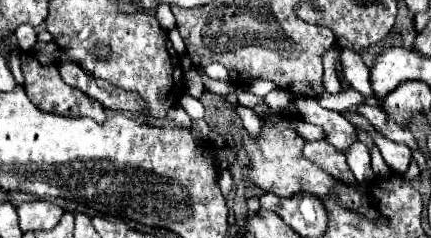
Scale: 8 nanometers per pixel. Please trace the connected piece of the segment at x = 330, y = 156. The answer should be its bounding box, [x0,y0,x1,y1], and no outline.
[303,141,353,185]

